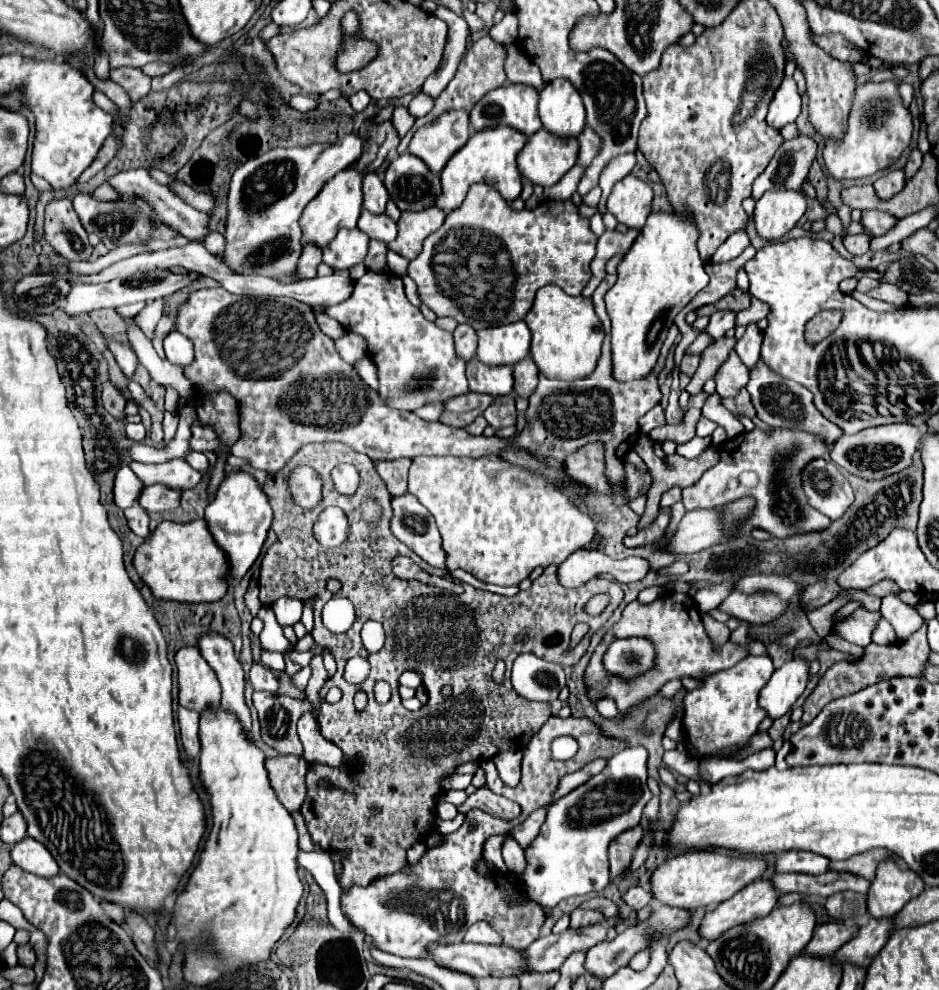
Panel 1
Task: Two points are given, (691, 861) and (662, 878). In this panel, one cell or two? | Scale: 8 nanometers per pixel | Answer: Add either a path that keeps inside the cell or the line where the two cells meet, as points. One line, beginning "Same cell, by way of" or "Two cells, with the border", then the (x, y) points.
Same cell, by way of (677, 887)

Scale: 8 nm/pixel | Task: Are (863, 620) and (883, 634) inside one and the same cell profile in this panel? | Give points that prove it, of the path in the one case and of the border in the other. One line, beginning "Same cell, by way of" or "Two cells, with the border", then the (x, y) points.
Two cells, with the border (872, 643), (871, 637), (873, 631), (875, 630), (876, 624), (878, 623), (878, 620), (881, 617)

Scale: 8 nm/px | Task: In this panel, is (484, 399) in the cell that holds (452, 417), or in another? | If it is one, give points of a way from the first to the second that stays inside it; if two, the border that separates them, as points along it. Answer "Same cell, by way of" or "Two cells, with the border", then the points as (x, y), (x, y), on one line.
Same cell, by way of (463, 416), (479, 409)

